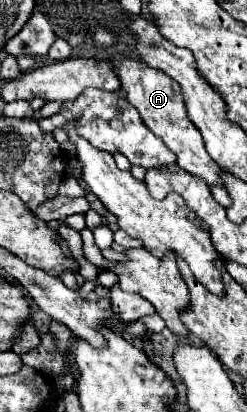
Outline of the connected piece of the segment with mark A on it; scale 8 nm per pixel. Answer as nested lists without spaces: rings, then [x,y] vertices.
[[[117,54],[111,62],[115,64],[115,70],[121,78],[121,88],[127,92],[127,100],[139,110],[147,128],[155,136],[159,136],[171,152],[177,154],[177,166],[189,174],[205,178],[215,200],[225,208],[231,206],[231,198],[229,198],[229,194],[219,178],[219,166],[209,158],[207,150],[203,150],[203,138],[201,138],[199,130],[195,130],[193,122],[187,118],[187,110],[185,110],[185,102],[183,102],[183,94],[179,90],[179,84],[175,84],[167,74],[163,74],[155,68],[149,70],[143,62],[129,60],[123,54]]]

